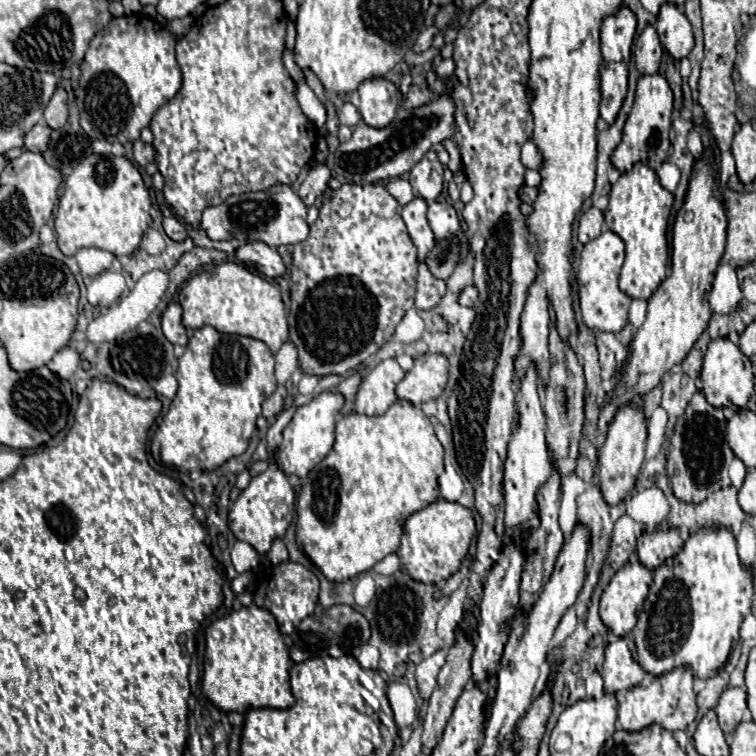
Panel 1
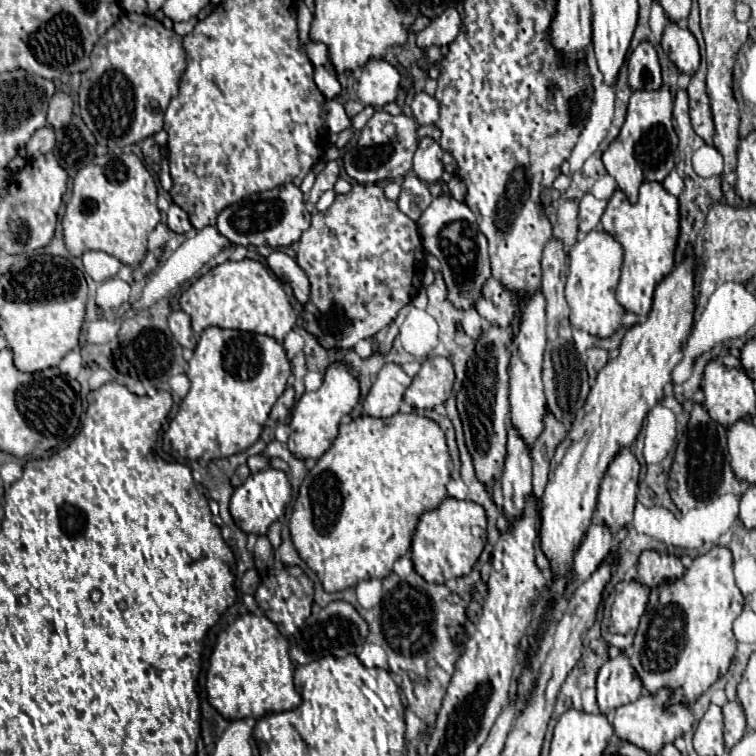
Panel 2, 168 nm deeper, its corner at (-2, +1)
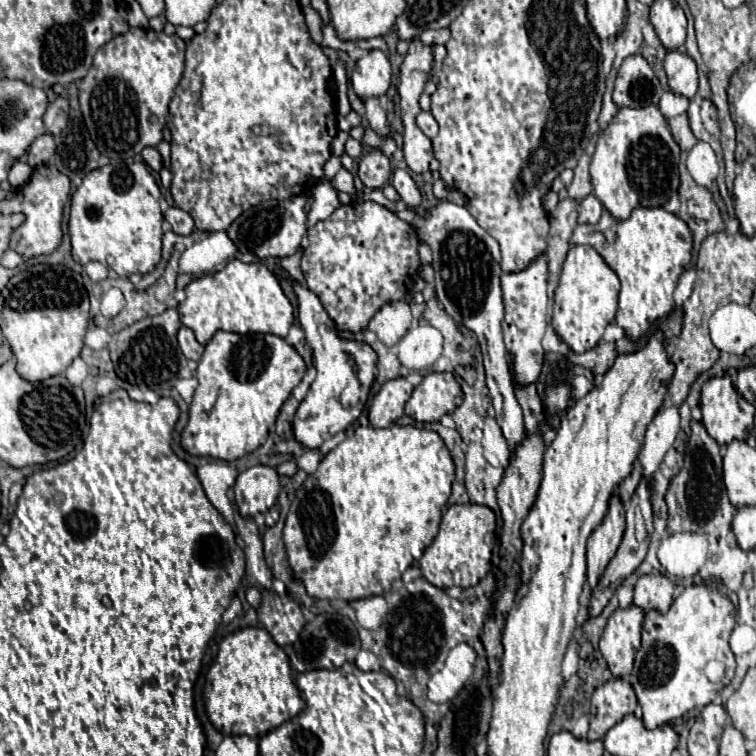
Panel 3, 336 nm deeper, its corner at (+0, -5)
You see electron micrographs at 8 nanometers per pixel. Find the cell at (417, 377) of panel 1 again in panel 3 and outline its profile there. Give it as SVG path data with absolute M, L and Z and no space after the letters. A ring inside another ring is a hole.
M450 372L426 374L406 402L406 414L418 422L438 422L462 402L462 388Z

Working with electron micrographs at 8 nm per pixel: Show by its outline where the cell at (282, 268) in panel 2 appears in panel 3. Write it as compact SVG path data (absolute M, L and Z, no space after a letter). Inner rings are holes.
M292 282L294 292L298 296L298 320L302 324L302 330L306 334L306 342L314 350L314 362L318 376L312 382L308 396L302 400L302 404L296 410L292 430L294 438L310 450L320 448L328 438L336 436L340 430L344 430L350 422L354 422L368 400L368 392L374 380L376 372L376 356L366 344L358 344L356 340L342 340L336 332L334 322L328 318L326 310L322 308L318 296L310 292L306 286Z

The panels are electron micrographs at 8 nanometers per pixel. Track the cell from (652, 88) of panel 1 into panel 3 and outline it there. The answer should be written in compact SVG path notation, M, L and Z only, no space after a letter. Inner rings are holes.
M656 104L644 108L620 108L616 118L600 134L592 156L590 176L594 196L618 220L628 218L636 206L664 206L680 186L678 162L680 148Z

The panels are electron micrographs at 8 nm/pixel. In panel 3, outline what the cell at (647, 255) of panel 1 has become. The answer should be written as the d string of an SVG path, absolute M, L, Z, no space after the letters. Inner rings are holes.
M634 208L628 220L616 220L608 210L598 224L578 224L572 234L572 244L590 244L618 274L622 288L616 312L616 324L636 340L658 320L670 314L674 300L672 294L678 284L680 272L690 262L692 232L680 216L660 208Z

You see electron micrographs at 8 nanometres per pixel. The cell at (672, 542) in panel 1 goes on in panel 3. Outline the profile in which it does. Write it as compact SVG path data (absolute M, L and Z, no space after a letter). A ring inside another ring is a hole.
M644 574L634 584L634 604L644 612L660 610L666 612L674 600L676 584L664 574Z

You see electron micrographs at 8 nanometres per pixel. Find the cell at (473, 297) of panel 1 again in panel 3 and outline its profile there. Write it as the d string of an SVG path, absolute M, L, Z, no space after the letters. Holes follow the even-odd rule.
M540 256L536 262L532 262L524 272L516 274L502 274L502 300L504 300L504 320L502 320L502 334L506 342L506 350L512 356L512 380L514 384L536 384L544 350L542 350L542 338L546 332L546 308L548 308L548 268L546 258Z

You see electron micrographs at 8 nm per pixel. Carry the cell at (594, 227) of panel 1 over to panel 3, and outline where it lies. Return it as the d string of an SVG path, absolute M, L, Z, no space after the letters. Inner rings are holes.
M586 196L578 206L578 224L596 224L600 220L604 206L596 196Z

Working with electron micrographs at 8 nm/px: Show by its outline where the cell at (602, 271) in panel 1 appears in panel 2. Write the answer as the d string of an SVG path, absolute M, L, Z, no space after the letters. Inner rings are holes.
M592 230L582 242L576 242L568 254L570 274L566 282L566 300L570 304L570 324L592 336L608 338L622 326L624 310L616 300L616 286L622 268L622 246L602 230Z

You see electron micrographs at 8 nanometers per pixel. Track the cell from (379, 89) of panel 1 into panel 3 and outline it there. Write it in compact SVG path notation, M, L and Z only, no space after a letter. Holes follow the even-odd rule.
M372 50L364 58L360 58L350 78L352 90L360 100L384 96L390 88L390 80L392 80L392 66L386 54L380 50Z

